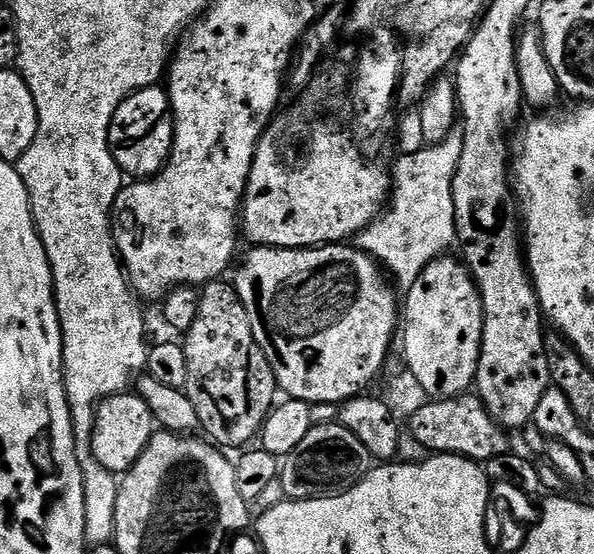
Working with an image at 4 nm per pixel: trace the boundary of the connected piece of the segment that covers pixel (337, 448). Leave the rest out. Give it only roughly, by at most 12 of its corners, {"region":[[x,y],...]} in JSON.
{"region":[[339,422],[313,428],[280,461],[287,500],[331,498],[371,470]]}

